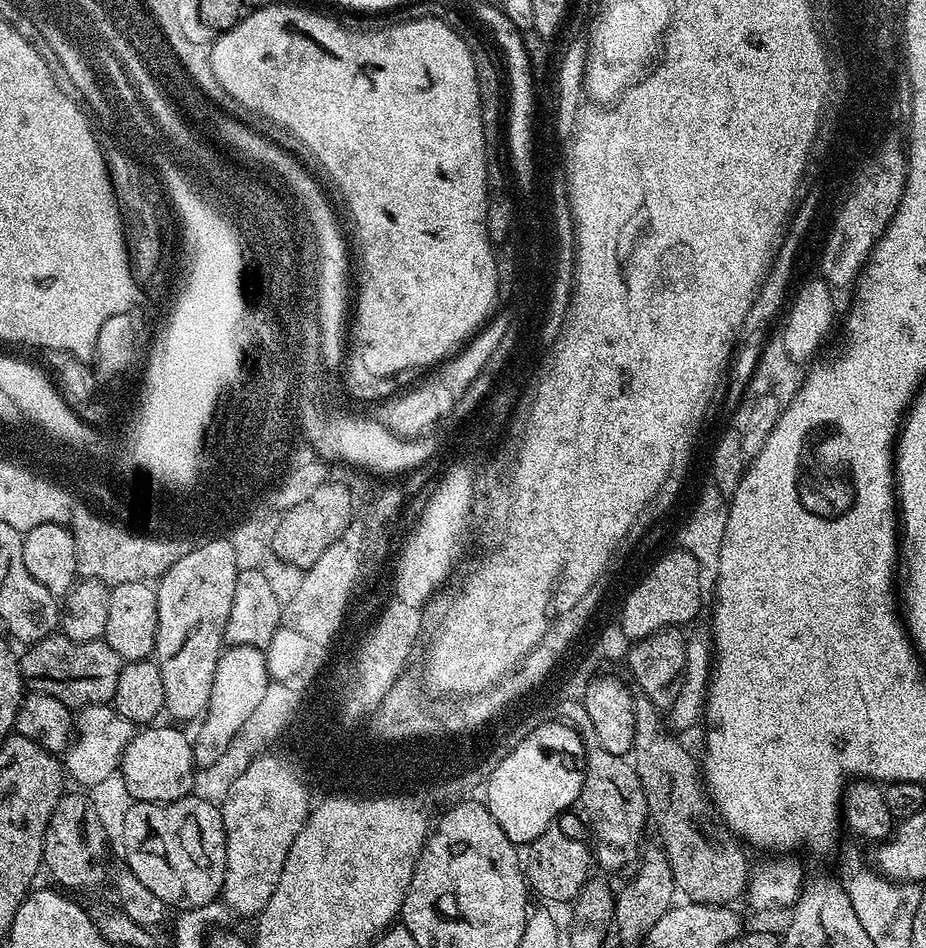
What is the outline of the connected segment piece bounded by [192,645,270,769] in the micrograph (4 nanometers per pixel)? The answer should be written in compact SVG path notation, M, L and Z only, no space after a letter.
M231 645L221 653L218 666L215 667L207 710L197 725L198 733L194 732L192 736L193 765L197 769L210 766L228 745L235 743L242 726L261 703L269 681L263 649Z

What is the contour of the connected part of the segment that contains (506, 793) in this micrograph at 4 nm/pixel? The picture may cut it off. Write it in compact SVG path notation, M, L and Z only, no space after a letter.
M550 719L541 722L536 736L528 739L528 744L514 747L506 758L495 761L492 777L486 780L487 806L490 814L494 814L494 822L502 826L502 834L510 838L510 842L517 846L527 846L538 838L546 829L557 823L559 812L564 812L580 799L580 792L584 789L584 754L586 743L573 725Z

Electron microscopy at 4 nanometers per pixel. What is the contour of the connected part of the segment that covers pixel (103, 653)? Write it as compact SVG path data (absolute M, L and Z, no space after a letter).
M53 634L37 644L25 647L20 661L20 675L33 692L58 698L67 708L79 710L87 704L112 704L118 690L118 674L125 661L101 638L90 642L74 642L69 636Z

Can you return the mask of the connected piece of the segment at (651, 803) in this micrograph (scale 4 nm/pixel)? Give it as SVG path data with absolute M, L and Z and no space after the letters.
M640 698L635 701L634 707L634 763L646 794L651 823L660 827L660 836L664 839L662 850L669 862L678 865L679 879L688 880L686 896L689 901L731 905L736 902L732 900L739 896L741 899L748 890L750 863L748 864L748 856L744 853L745 845L727 824L718 819L718 813L705 789L697 757L695 760L675 740L677 737L666 727L665 717L656 705L647 698Z

